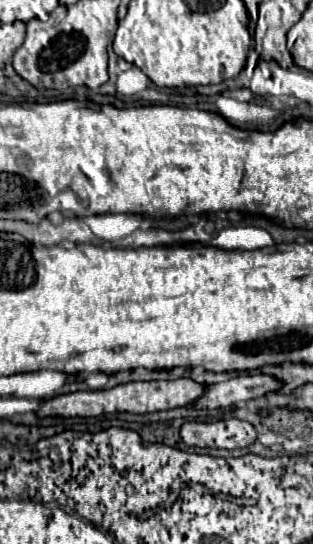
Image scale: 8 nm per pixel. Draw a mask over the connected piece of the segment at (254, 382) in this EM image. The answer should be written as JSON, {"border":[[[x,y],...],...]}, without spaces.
{"border":[[[250,374],[250,376],[236,376],[220,384],[212,384],[206,388],[206,394],[194,402],[196,408],[220,408],[232,406],[238,402],[248,402],[270,392],[278,392],[284,386],[282,380],[268,376],[268,374]]]}

